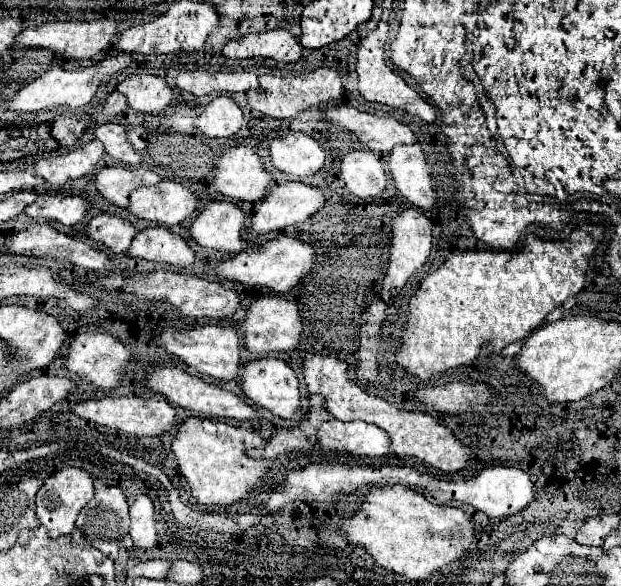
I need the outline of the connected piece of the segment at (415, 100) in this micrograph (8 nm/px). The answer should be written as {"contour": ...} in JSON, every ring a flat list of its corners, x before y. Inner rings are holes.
{"contour":[[382,21,378,25,376,31,372,31,368,35,368,39,364,39,360,43,360,49,358,49,358,65,356,65,356,71,358,71,358,89,362,93,364,99,368,101,374,101,374,103,384,103,388,107,394,107,394,109,404,109,412,115,418,115,420,119,424,119,426,123,436,123,438,115,436,115,436,109,432,105,428,105,400,75,396,75,384,61,384,45,386,45,386,37,388,37,388,25]]}

